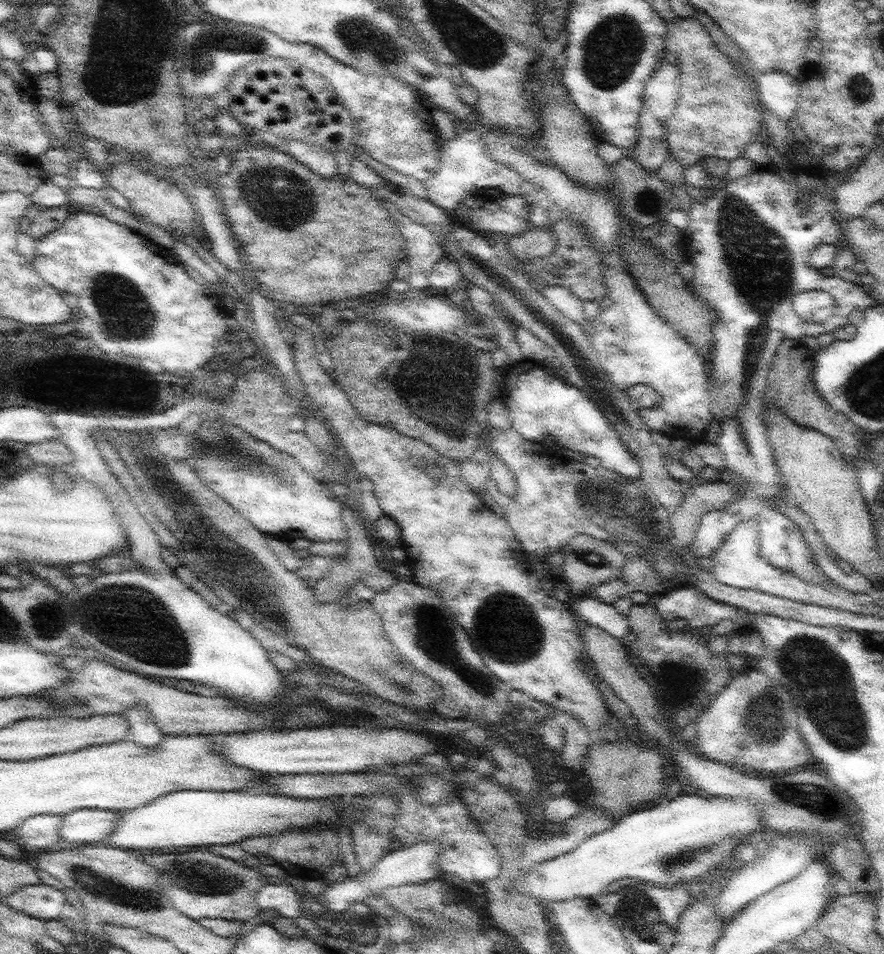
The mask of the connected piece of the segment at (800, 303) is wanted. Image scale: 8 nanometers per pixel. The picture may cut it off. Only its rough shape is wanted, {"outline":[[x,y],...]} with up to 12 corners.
{"outline":[[825,290],[795,294],[793,309],[808,322],[825,323],[837,304]]}

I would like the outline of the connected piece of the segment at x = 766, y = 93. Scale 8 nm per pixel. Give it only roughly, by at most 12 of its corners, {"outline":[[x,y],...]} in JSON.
{"outline":[[768,70],[757,80],[760,100],[788,124],[797,118],[800,83]]}

